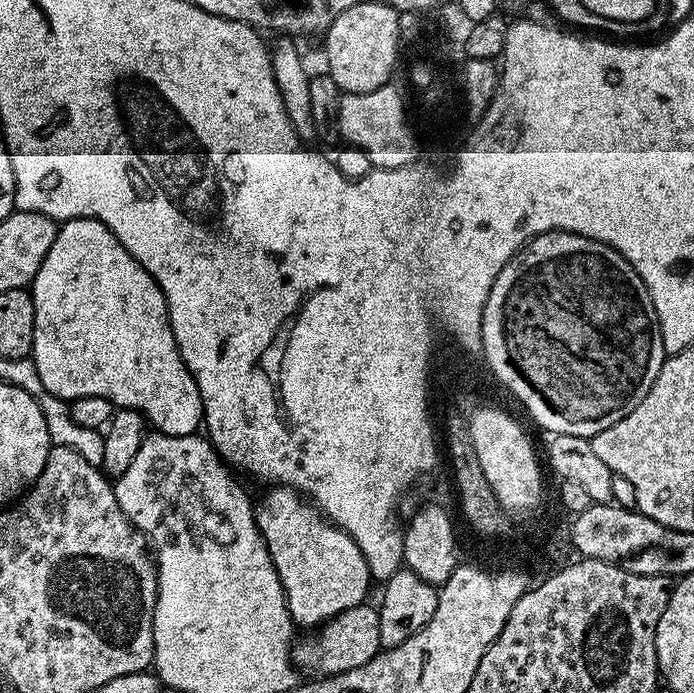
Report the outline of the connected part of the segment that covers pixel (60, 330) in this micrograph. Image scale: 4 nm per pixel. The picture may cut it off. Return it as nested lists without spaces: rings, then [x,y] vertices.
[[[92,217],[78,218],[77,220],[65,220],[59,225],[54,244],[46,253],[36,277],[30,285],[32,301],[34,302],[34,342],[32,343],[31,361],[36,367],[38,378],[42,382],[44,391],[56,396],[59,400],[71,402],[87,396],[97,396],[108,399],[117,409],[129,408],[144,415],[145,421],[152,424],[157,433],[166,436],[191,436],[199,433],[204,419],[204,407],[198,386],[190,374],[190,370],[184,365],[180,351],[174,338],[174,330],[170,326],[168,317],[168,303],[162,294],[155,278],[146,271],[135,258],[133,258],[126,246],[114,238],[114,234],[102,222],[93,220]]]

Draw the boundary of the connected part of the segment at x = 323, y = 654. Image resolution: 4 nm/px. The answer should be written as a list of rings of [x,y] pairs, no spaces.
[[[365,602],[345,612],[339,612],[331,620],[325,620],[315,630],[304,634],[304,637],[293,643],[291,654],[293,665],[301,673],[312,672],[317,677],[336,676],[354,666],[370,662],[380,647],[380,613],[371,603]]]

